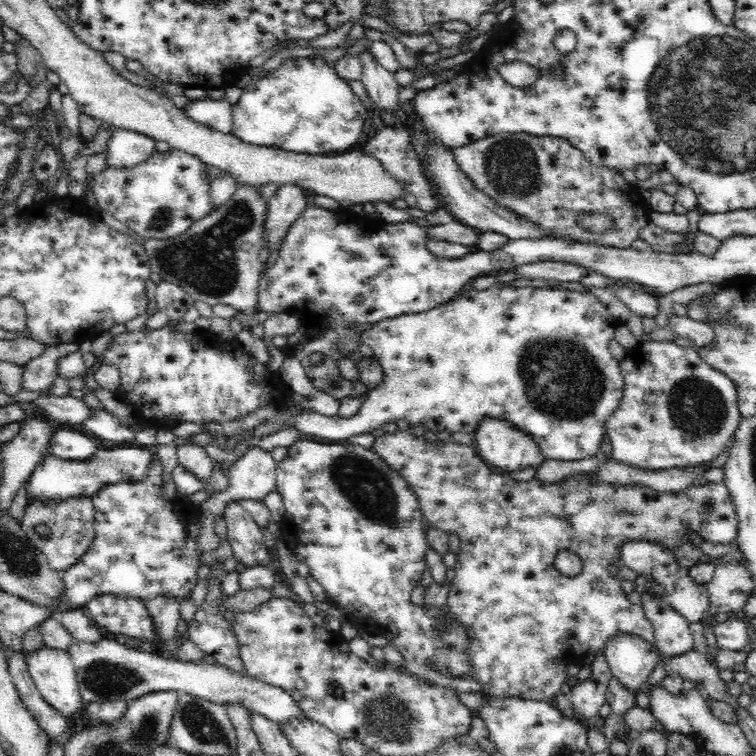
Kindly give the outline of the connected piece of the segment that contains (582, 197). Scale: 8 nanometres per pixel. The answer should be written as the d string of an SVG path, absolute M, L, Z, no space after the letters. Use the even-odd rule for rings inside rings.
M500 133L496 136L481 138L466 146L451 149L460 172L472 182L474 188L485 194L494 204L500 204L514 216L527 220L541 228L547 236L557 239L570 239L584 244L607 246L608 248L630 248L642 227L649 223L650 206L636 185L624 179L619 172L608 166L593 164L582 150L574 147L568 139L560 137L535 137L531 134ZM603 212L616 221L614 232L592 234L575 225L578 213Z

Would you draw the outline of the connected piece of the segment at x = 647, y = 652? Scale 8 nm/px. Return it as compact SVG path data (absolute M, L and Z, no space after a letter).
M618 633L604 646L604 655L612 676L630 690L638 690L658 666L660 657L655 646L634 634Z

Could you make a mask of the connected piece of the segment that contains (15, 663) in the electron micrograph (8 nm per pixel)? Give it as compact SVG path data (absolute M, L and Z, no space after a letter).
M4 653L8 659L9 673L16 685L18 694L29 710L29 713L34 717L34 720L40 725L43 731L51 739L58 738L58 736L72 736L69 732L70 724L68 719L48 705L46 700L41 697L34 681L28 674L26 663L24 663L24 654L12 655L12 653Z

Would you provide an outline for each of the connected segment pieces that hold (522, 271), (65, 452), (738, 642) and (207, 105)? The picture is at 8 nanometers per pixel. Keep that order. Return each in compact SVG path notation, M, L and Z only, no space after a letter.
M554 261L519 264L510 271L516 274L516 278L558 280L558 282L572 282L572 280L580 280L582 276L585 276L585 270L579 266Z
M55 426L49 443L49 452L57 458L81 461L92 458L97 448L94 442L82 432Z
M732 616L727 621L716 623L714 633L718 639L719 649L742 652L751 645L748 628L750 623L741 617Z
M207 97L193 100L192 104L184 109L186 115L196 122L202 123L211 129L231 134L233 128L233 114L230 106L225 99L214 101Z

